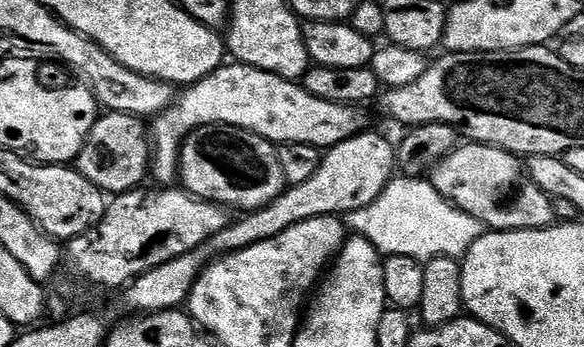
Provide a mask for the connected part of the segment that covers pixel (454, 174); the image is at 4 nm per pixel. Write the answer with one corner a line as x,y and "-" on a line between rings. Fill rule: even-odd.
472,141
462,142
456,147
450,155
439,160
434,167
431,168
431,182
433,188
437,190
448,203
458,207
463,213
467,213
471,217
475,217
480,221
489,231
538,231
544,227
552,227
555,223
555,216
553,213
553,199
544,191
539,189
539,185
535,185
532,179
529,178
526,168
523,166
522,160
518,156
511,154
509,151
503,150
501,147
493,147
490,143
474,143

